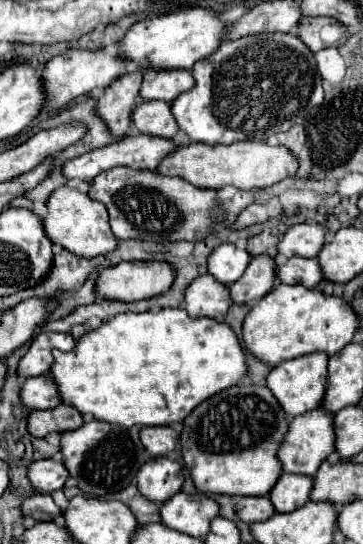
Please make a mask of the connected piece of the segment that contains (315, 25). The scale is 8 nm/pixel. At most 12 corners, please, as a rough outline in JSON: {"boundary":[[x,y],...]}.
{"boundary":[[300,18],[296,34],[312,52],[328,46],[320,38],[330,18]]}

